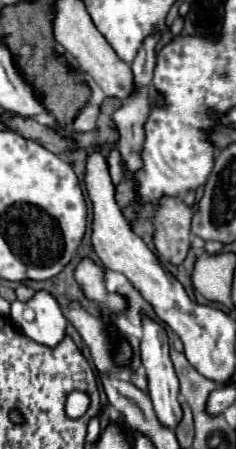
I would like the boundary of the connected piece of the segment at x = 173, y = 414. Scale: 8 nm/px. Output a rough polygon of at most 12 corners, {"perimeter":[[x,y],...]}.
{"perimeter":[[144,316],[140,360],[158,420],[182,418],[162,324]]}

